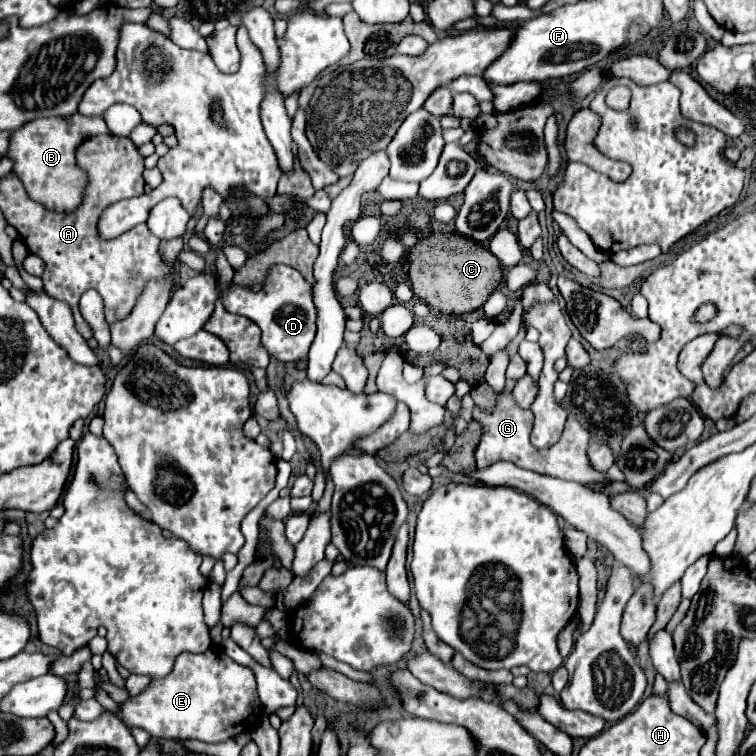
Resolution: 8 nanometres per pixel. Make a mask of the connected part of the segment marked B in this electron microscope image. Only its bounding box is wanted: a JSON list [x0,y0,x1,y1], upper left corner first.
[6,112,108,212]

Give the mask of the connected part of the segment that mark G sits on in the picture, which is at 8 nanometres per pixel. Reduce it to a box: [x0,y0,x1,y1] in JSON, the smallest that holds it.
[474,394,604,484]

